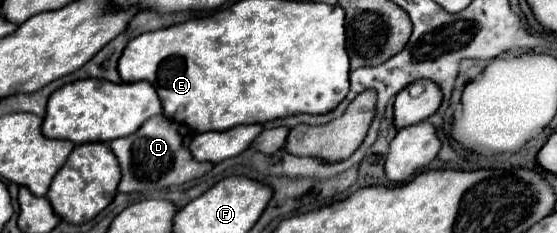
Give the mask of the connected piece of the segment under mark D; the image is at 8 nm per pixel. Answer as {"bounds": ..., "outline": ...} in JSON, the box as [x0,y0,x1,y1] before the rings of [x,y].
{"bounds":[111,114,213,192],"outline":[[[159,114],[147,120],[135,134],[117,138],[111,142],[111,150],[115,152],[119,166],[121,166],[121,182],[119,192],[143,192],[143,190],[155,190],[155,188],[169,188],[185,184],[187,180],[201,178],[207,174],[213,166],[207,162],[195,162],[191,158],[191,152],[187,150],[187,144],[191,142],[191,132],[185,128],[185,142],[183,142],[183,126],[169,120],[167,116]]]}

